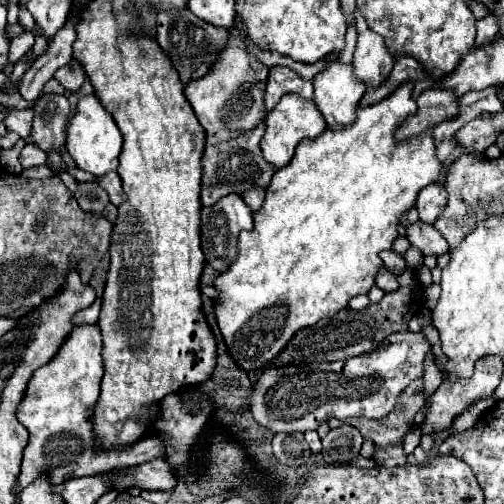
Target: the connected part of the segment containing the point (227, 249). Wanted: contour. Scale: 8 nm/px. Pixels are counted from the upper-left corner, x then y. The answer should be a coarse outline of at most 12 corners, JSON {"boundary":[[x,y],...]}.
{"boundary":[[240,195],[202,209],[202,251],[216,273],[238,257],[252,211]]}

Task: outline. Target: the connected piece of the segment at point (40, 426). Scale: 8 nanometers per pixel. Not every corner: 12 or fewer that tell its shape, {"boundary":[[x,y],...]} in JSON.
{"boundary":[[78,325],[36,369],[18,421],[28,429],[16,493],[166,459],[160,435],[94,443],[100,327]]}

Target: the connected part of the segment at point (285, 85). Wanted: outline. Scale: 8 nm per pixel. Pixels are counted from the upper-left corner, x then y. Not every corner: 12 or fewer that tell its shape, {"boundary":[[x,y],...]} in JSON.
{"boundary":[[276,65],[266,81],[266,109],[294,93],[294,71]]}

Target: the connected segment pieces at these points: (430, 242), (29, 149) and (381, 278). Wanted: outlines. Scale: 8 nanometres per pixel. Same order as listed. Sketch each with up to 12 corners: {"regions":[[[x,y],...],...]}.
{"regions":[[[428,223],[408,227],[408,241],[422,255],[450,251],[446,239]],[[28,143],[20,153],[24,169],[46,163],[46,153]],[[386,267],[378,271],[376,285],[384,293],[398,289],[398,279]]]}

